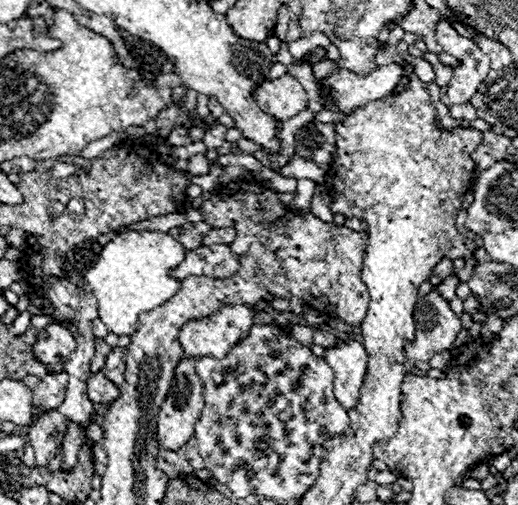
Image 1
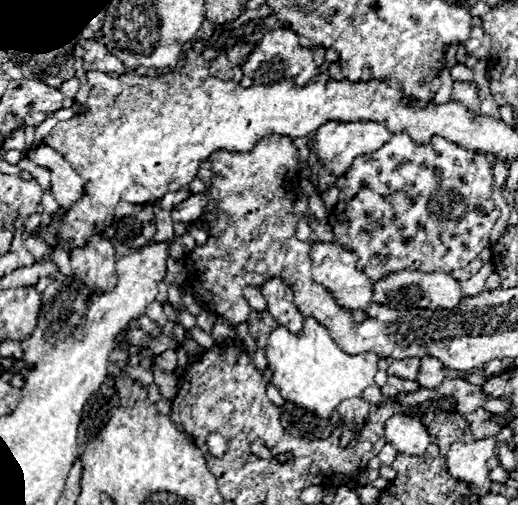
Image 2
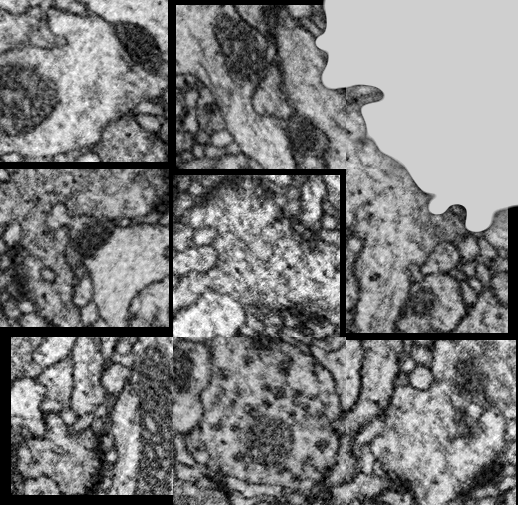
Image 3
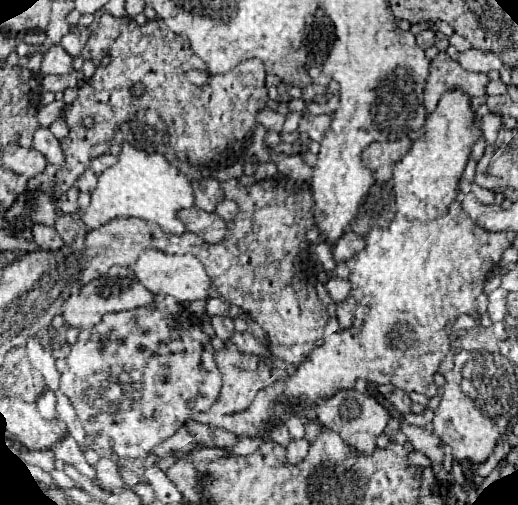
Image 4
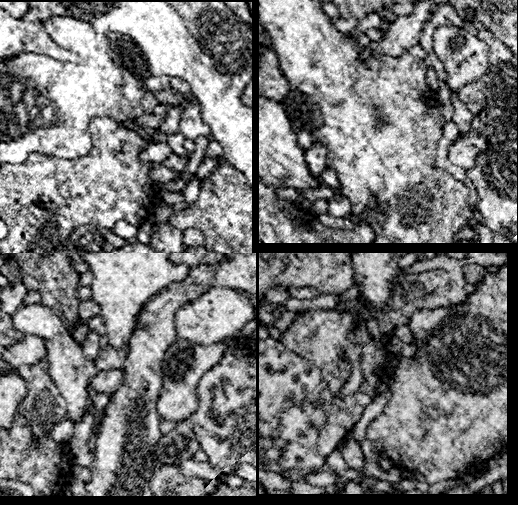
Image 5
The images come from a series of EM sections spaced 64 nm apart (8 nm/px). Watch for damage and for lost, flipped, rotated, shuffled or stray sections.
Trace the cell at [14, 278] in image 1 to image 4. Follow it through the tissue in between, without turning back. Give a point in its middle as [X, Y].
[56, 61]

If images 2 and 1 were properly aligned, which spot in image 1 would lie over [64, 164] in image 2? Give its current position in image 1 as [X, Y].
[384, 85]

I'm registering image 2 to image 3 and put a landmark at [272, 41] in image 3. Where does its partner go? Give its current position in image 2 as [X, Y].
[42, 278]

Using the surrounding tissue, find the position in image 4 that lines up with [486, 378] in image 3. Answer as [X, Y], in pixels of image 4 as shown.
[340, 503]

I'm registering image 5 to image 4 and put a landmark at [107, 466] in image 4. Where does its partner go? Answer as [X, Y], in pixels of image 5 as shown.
[308, 484]

